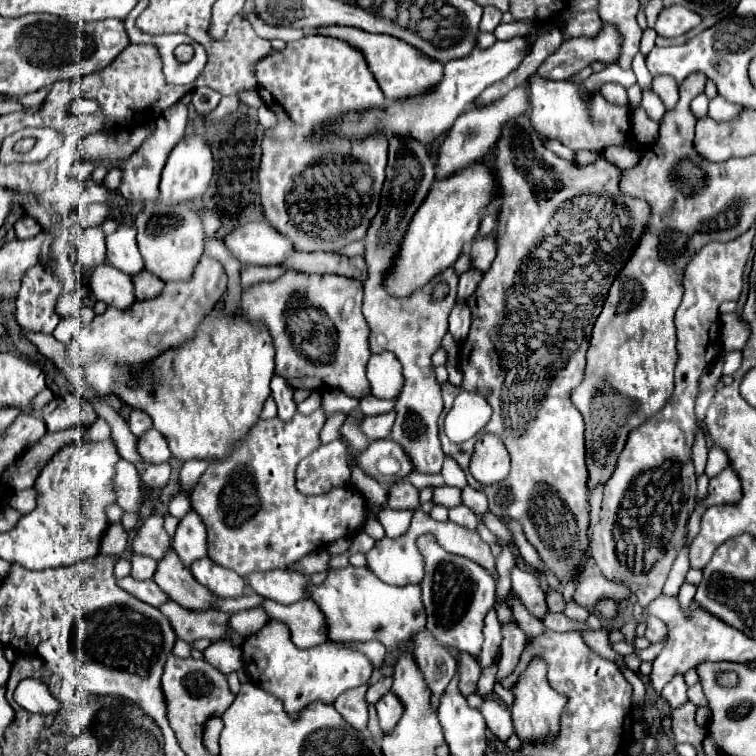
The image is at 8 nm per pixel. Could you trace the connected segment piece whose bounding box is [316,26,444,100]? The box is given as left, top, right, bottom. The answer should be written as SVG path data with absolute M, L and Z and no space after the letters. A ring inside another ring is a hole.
M322 26L322 28L316 28L316 32L320 36L336 36L338 40L346 40L350 42L350 46L356 46L360 52L364 52L368 68L374 74L382 92L388 96L388 100L420 96L428 92L434 84L438 84L444 76L444 68L440 62L426 58L426 54L418 52L418 48L410 48L410 44L394 36L368 34L368 32L362 32L360 28L350 28L350 26Z

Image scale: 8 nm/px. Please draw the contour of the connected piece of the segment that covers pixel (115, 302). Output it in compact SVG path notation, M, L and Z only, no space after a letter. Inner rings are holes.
M100 264L94 268L90 276L90 290L96 300L102 300L114 308L126 308L136 300L130 276L110 264Z

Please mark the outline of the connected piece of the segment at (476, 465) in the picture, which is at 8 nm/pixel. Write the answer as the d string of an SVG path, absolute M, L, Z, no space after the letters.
M482 434L470 458L470 474L482 486L490 486L504 480L508 468L510 456L502 444L502 438L494 434Z

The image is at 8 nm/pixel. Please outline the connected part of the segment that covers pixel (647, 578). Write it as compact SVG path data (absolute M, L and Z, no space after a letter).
M754 228L726 244L710 242L686 266L684 298L676 312L678 362L674 396L648 422L630 432L616 470L604 486L600 522L592 532L590 554L606 578L632 588L642 608L662 594L672 562L686 542L686 522L696 504L690 446L698 428L694 416L698 378L718 356L718 344L710 328L720 328L720 304L738 298L742 292L742 272L752 250L752 238Z

